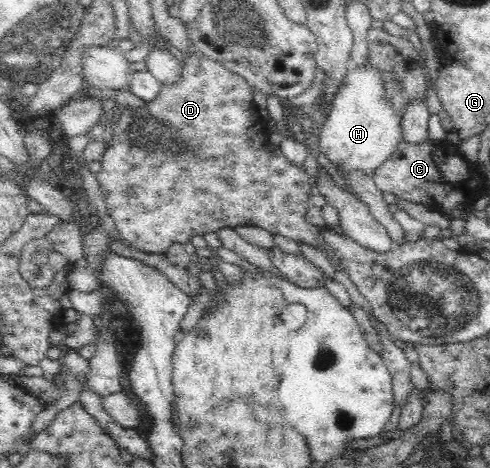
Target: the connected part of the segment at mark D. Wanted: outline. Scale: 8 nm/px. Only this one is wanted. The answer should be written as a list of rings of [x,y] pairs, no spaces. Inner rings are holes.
[[[198,50],[193,55],[187,55],[185,64],[182,67],[182,77],[177,83],[162,84],[159,95],[155,101],[150,101],[147,107],[137,109],[127,109],[123,113],[123,117],[119,119],[118,124],[113,130],[110,144],[106,147],[102,157],[101,171],[96,175],[100,189],[105,197],[107,214],[113,219],[115,229],[123,241],[129,242],[133,248],[137,248],[147,253],[167,253],[173,243],[187,244],[195,236],[201,236],[207,231],[217,231],[223,227],[233,228],[236,225],[253,225],[253,227],[261,227],[270,231],[271,234],[279,234],[287,239],[295,239],[295,241],[303,241],[309,243],[317,249],[319,247],[319,229],[310,222],[303,219],[305,211],[310,208],[311,201],[311,185],[309,185],[309,177],[305,175],[303,169],[295,166],[294,163],[287,162],[287,158],[283,156],[280,147],[275,147],[267,141],[265,137],[266,123],[259,123],[260,112],[258,106],[253,99],[253,89],[247,85],[243,76],[235,74],[227,67],[223,66],[217,60],[204,56]]]

